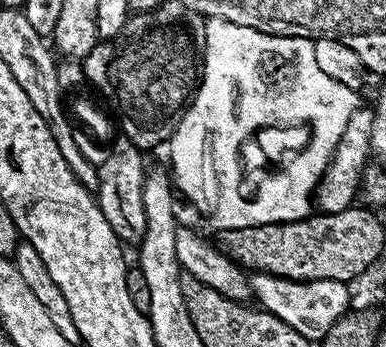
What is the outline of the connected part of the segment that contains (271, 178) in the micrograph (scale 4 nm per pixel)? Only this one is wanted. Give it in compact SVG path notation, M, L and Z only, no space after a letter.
M210 20L206 22L206 33L204 35L204 57L200 62L200 81L197 91L192 101L187 105L180 124L174 130L174 137L168 143L170 149L170 162L174 165L172 169L172 182L179 191L186 193L186 198L199 210L200 213L206 214L208 221L214 225L215 231L231 230L232 228L248 228L249 226L259 226L260 224L272 224L273 222L300 222L303 218L309 218L312 213L312 199L315 197L319 183L322 181L323 175L329 170L330 164L334 158L334 153L337 151L337 146L340 144L341 137L344 136L344 130L348 126L348 120L352 119L352 114L360 107L360 96L358 90L348 88L344 84L340 84L336 80L332 80L332 76L324 76L324 72L320 69L320 64L316 64L316 56L314 55L314 47L311 39L308 38L286 38L280 35L265 34L251 26L244 26L241 22L228 22L225 20Z

